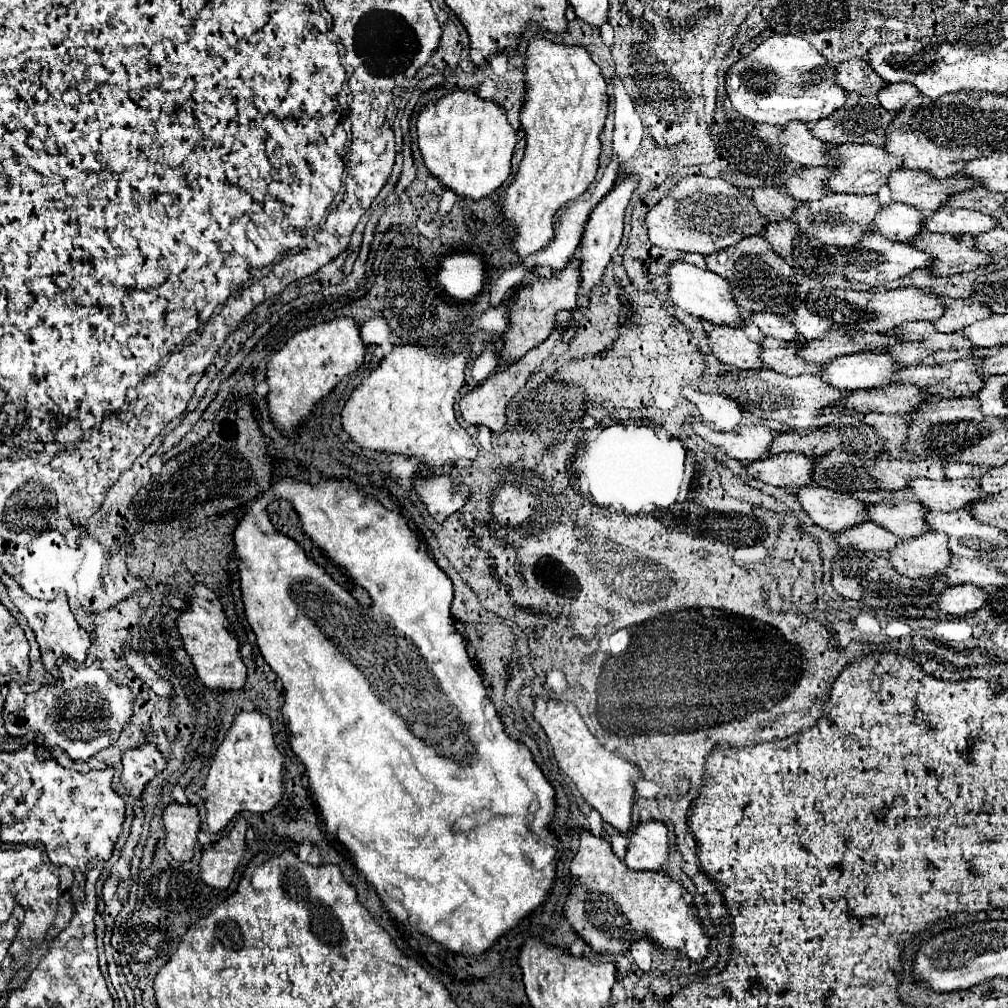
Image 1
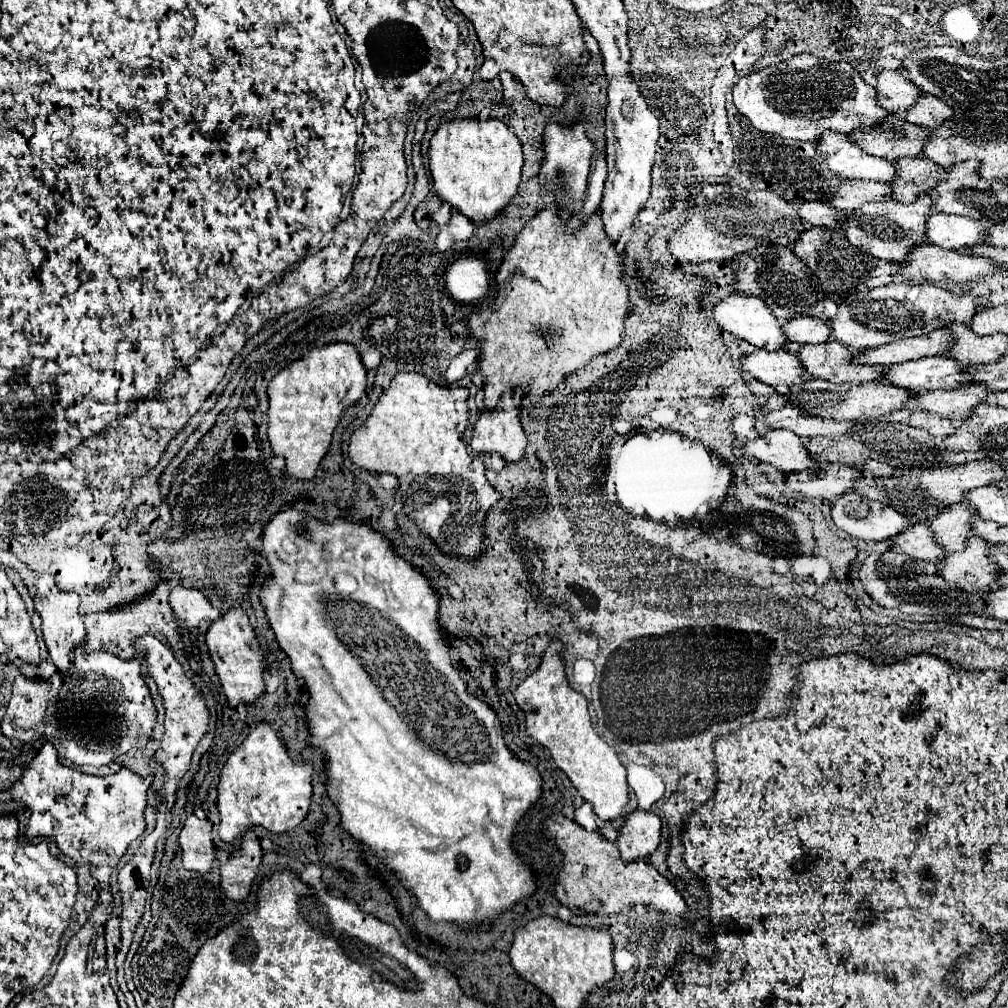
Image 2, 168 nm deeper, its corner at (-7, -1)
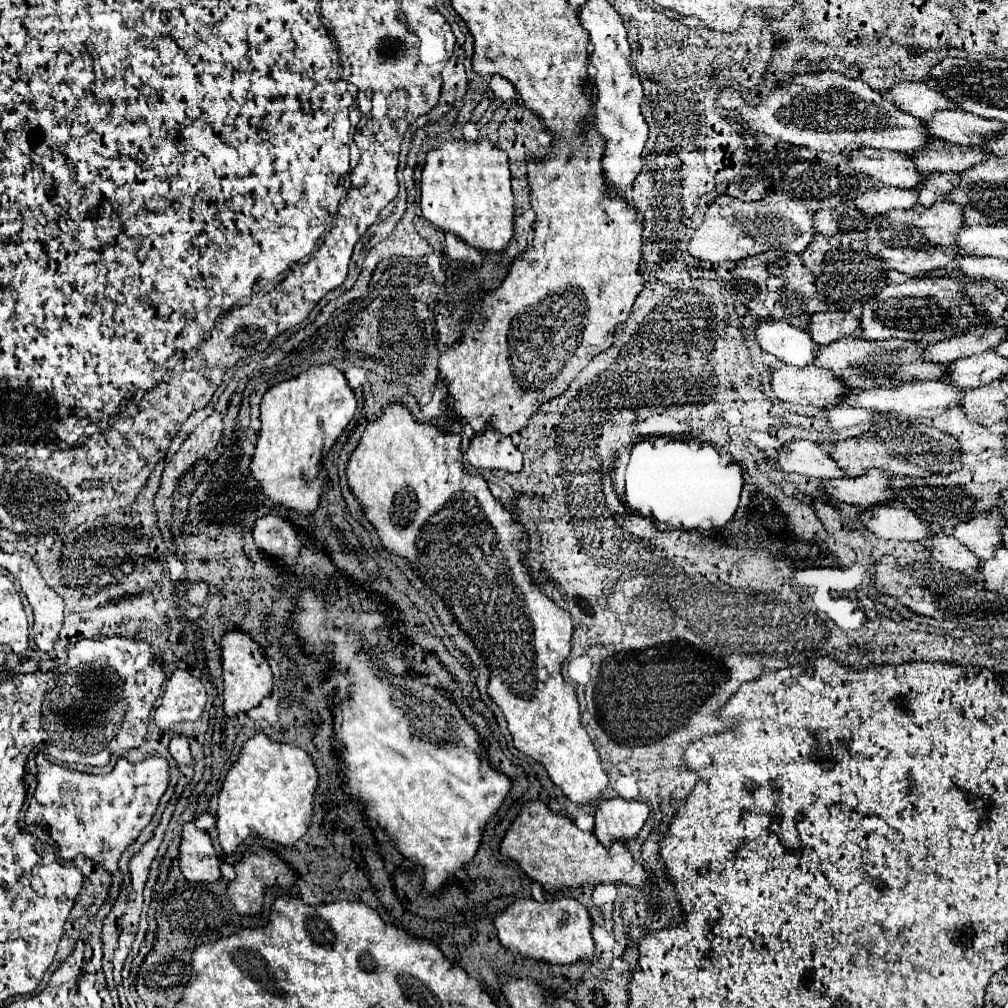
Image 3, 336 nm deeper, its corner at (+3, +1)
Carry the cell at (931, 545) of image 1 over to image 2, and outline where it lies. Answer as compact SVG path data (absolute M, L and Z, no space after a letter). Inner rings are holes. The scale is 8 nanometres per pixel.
M970 536L962 552L946 552L936 562L938 576L966 592L988 592L994 584L994 574L1000 572L988 560L986 544L978 536Z

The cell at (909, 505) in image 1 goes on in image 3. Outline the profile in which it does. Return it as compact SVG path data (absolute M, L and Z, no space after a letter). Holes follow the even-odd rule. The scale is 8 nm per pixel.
M982 514L978 518L966 520L954 528L954 538L962 544L970 546L974 554L982 560L994 558L994 550L1004 546L1002 528L1006 526L1006 518L998 514Z

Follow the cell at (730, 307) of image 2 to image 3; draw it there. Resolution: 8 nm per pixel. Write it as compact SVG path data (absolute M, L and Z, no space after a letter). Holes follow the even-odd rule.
M760 322L756 328L756 342L762 350L774 354L790 366L816 364L818 344L806 330L794 328L786 322Z

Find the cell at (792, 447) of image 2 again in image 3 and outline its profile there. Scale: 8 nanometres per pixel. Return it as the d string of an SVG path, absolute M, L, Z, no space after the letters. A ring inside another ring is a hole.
M810 440L786 442L778 452L778 464L784 472L796 472L820 480L848 478L848 474L834 462L830 452Z

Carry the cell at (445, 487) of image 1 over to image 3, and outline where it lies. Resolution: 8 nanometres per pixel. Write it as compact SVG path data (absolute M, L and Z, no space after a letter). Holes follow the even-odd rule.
M388 404L388 408L384 408L382 416L374 422L368 424L358 448L352 452L348 466L346 466L346 478L348 478L348 486L350 492L354 494L354 498L362 504L362 512L366 516L366 520L376 528L382 546L408 560L408 566L418 574L418 578L424 580L426 586L430 586L442 600L444 604L450 608L454 622L460 626L460 630L464 630L468 634L468 638L474 642L474 646L480 650L480 654L484 656L488 668L490 668L490 682L488 682L488 696L494 700L494 704L502 710L506 722L508 722L508 730L512 734L512 742L514 748L518 748L520 752L532 756L536 762L540 762L550 780L564 792L564 796L574 802L574 804L588 804L592 800L596 800L608 786L608 774L602 768L602 762L598 758L598 752L588 736L588 732L582 728L580 724L580 708L578 708L578 698L576 698L576 690L572 684L566 684L562 678L562 662L570 656L572 650L572 634L574 634L574 620L572 616L558 608L532 580L530 568L526 566L526 550L528 550L528 534L526 528L522 528L520 524L516 524L516 520L512 518L512 514L492 496L486 480L482 476L470 474L470 470L466 470L466 464L462 460L462 452L460 452L460 434L440 434L434 426L430 424L420 424L412 418L410 410L402 404ZM482 514L486 514L486 522L490 522L490 526L482 526Z

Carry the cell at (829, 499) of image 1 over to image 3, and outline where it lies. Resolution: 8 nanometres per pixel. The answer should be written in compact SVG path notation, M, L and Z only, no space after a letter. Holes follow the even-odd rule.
M876 506L874 510L864 510L864 522L882 540L926 540L936 534L932 524L910 508Z

